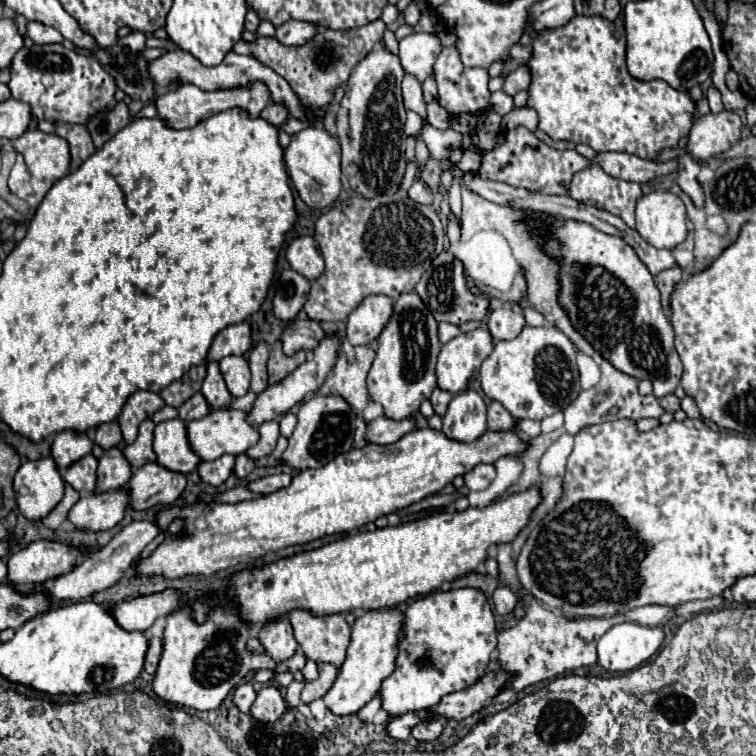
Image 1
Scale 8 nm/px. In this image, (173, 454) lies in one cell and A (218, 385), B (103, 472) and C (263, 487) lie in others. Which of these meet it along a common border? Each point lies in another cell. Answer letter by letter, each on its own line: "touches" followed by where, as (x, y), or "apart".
A: apart
B: apart
C: apart

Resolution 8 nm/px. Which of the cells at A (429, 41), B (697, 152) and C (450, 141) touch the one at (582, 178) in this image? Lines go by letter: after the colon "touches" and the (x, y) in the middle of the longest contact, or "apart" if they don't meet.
A: apart
B: apart
C: apart

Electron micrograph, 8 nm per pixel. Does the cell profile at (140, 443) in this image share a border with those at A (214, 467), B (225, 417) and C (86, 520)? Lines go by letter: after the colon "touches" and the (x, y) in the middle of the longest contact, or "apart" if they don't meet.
A: apart
B: apart
C: apart

